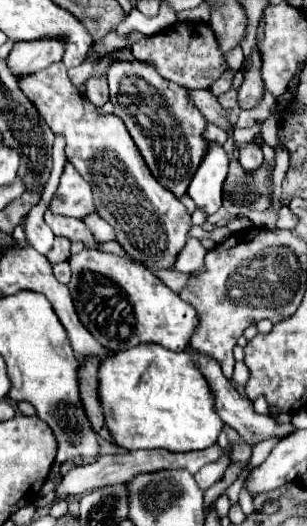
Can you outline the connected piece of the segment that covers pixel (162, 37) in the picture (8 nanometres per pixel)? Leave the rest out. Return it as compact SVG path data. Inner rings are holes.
M176 22L150 38L138 40L132 46L132 54L138 60L152 62L166 80L172 80L190 90L208 88L228 68L222 52L218 50L218 40L206 22Z

